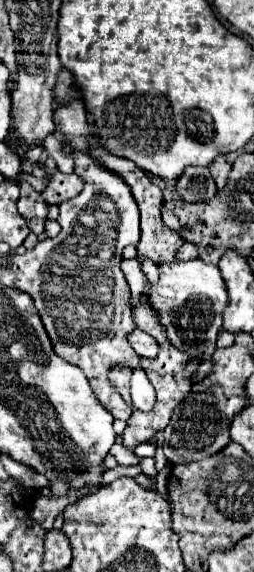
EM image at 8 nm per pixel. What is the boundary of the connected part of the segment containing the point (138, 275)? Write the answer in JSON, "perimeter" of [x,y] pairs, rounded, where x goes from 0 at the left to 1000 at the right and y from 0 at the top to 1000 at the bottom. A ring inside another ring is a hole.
{"perimeter":[[[539,451],[484,453],[472,465],[512,502],[516,535],[524,535],[524,528],[539,528],[531,521],[555,510],[571,510],[579,486],[555,470],[555,462],[539,458]]]}

